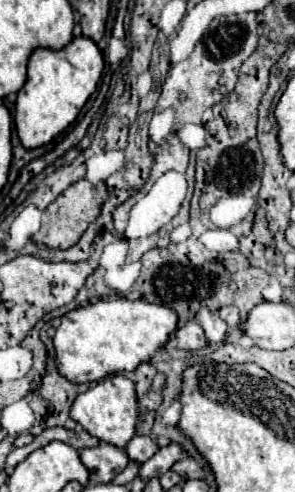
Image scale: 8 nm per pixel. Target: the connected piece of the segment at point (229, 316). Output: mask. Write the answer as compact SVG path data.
M228 305L228 307L220 307L220 317L230 325L230 327L236 327L240 325L240 315L238 315L238 309L234 305Z

